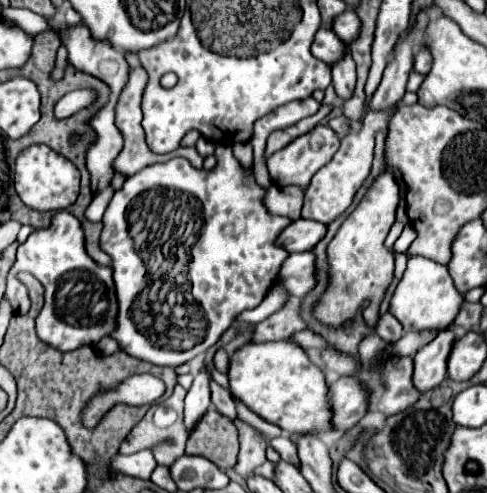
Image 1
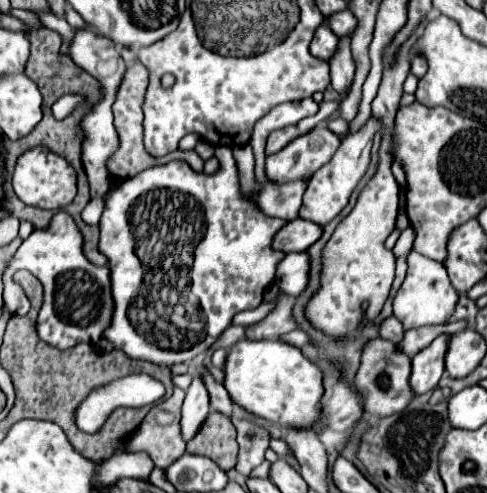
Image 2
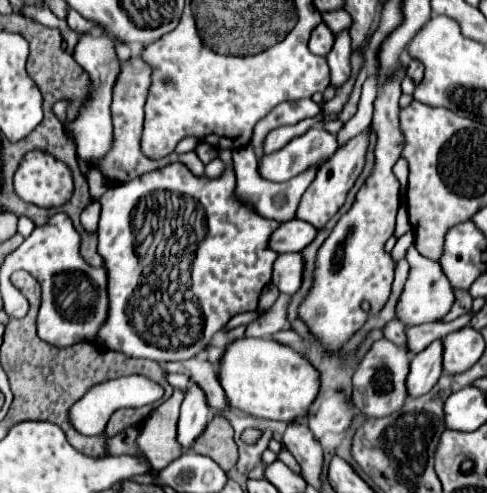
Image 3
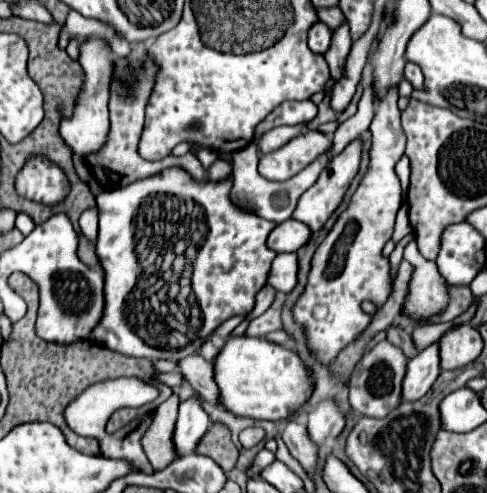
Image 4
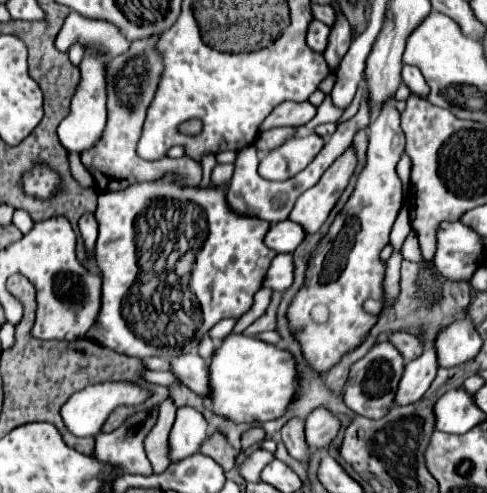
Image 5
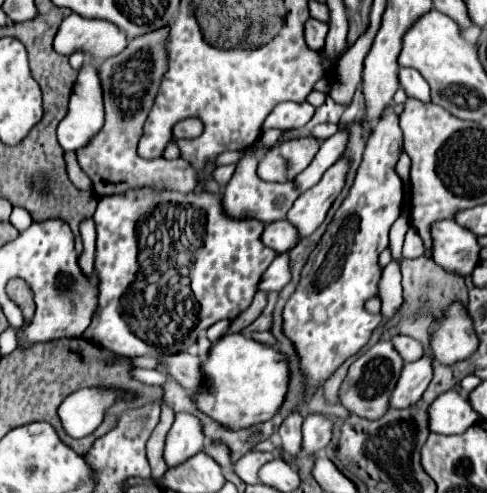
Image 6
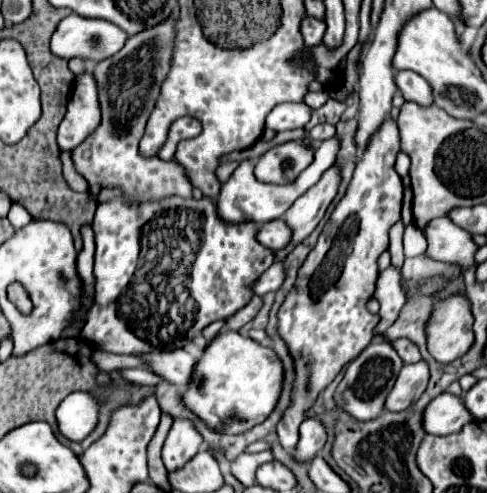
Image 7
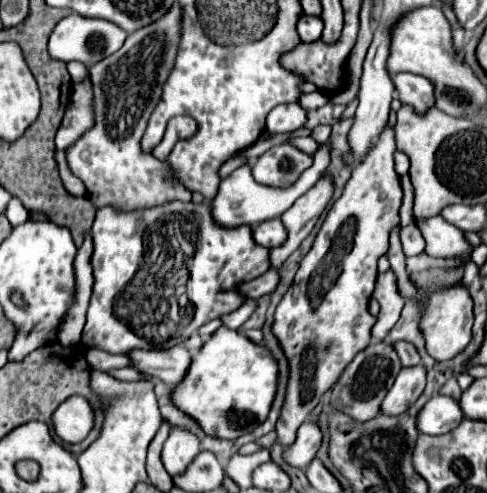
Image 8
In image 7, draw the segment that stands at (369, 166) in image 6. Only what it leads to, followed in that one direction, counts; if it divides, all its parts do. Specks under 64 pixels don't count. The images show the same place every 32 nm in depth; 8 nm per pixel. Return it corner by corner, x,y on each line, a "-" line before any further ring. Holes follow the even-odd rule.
388,118
356,164
344,198
332,210
316,246
298,270
298,284
294,284
294,290
288,292
278,310
278,334
288,346
296,374
290,406
276,426
280,444
286,452
294,450
298,428
308,416
306,412
340,370
370,344
372,330
380,320
368,312
366,302
376,288
376,262
380,254
388,250
388,230
400,220
402,180
394,170
398,152
398,128
396,122

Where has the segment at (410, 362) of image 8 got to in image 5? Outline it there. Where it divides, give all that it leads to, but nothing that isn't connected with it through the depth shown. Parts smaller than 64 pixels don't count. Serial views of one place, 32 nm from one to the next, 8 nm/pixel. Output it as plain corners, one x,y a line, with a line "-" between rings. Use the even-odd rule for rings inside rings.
392,332
390,342
400,350
400,354
404,356
406,362
410,362
410,360
414,360
414,358
418,358
422,354
420,340
416,340
414,336
410,336
406,332

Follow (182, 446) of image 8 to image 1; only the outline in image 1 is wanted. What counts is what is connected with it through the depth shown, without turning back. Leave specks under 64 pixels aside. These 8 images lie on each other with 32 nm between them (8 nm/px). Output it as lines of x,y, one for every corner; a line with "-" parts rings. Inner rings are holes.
206,368
200,370
200,374
196,374
186,400
184,400
184,426
188,428
188,434
192,434
192,430
196,428
196,424
202,420
204,412
210,410
210,384
212,376

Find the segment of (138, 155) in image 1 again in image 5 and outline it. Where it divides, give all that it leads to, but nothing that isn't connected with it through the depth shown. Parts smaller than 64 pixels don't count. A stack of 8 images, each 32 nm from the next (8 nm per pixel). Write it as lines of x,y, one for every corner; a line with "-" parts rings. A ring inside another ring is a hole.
148,36
146,40
134,40
128,48
128,52
110,58
104,66
104,74
108,76
108,90
106,90
106,108
108,108
108,122
104,128
104,136
100,140
84,150
80,154
80,160
84,168
96,176
102,174
108,180
118,180
126,182
124,186
138,184
138,182
152,182
160,180
164,176
176,176
182,188
194,188
200,186
202,180
202,168
188,156
182,158
160,158
160,160
142,160
136,154
136,144
142,134
142,124
146,118
146,110
152,102
152,96
156,94
158,82
160,82
160,72
162,72
162,60
160,52
156,52
156,40
160,36

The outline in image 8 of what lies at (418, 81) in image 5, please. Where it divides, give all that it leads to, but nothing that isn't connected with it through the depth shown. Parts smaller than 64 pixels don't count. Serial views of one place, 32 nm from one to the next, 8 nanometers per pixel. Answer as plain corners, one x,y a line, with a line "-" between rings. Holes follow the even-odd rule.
400,72
392,78
392,82
402,106
412,106
416,114
424,114
434,106
434,84
428,78

